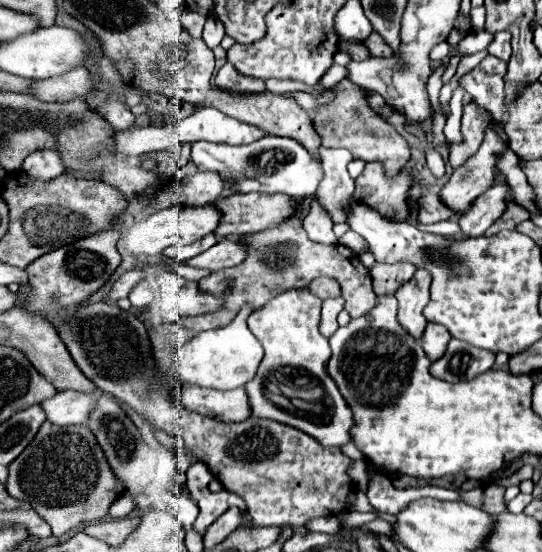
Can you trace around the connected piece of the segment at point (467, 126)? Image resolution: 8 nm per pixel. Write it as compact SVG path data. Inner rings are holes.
M474 102L464 106L464 114L462 114L462 134L464 134L464 142L458 144L448 144L450 146L450 154L448 160L452 164L452 168L458 168L460 164L464 164L464 160L468 160L468 156L472 156L476 152L476 148L480 148L482 140L484 140L484 130L490 124L490 114L484 108L478 108Z

